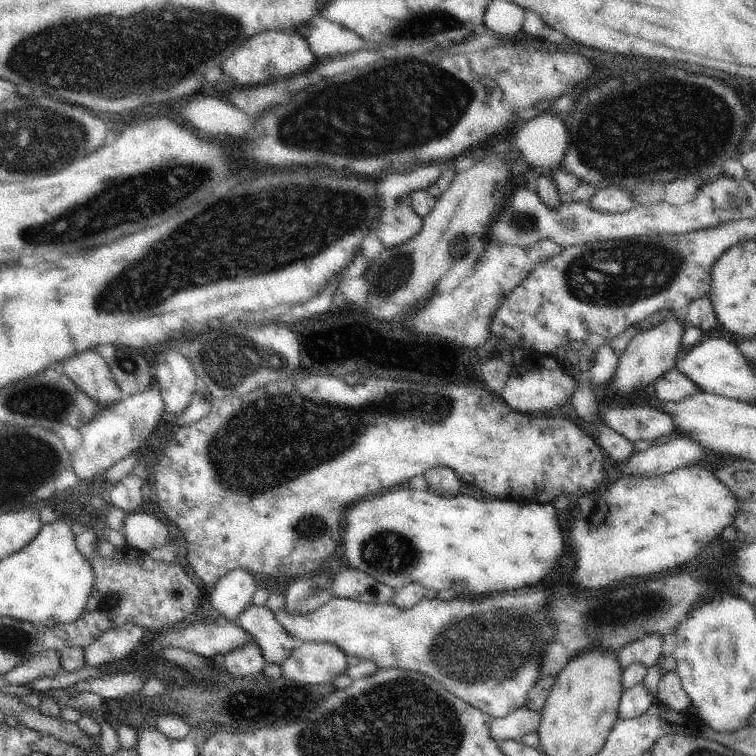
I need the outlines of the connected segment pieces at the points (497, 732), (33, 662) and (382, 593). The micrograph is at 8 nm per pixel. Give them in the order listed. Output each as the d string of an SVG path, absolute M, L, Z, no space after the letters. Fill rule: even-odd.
M519 708L516 712L511 712L506 718L495 718L490 726L490 738L499 742L505 740L519 740L522 736L530 732L538 732L542 722L540 711Z
M41 650L36 656L5 674L4 680L12 686L24 686L46 676L56 676L61 668L58 651Z
M352 567L334 575L332 592L334 597L356 599L370 604L388 603L396 594L395 588Z

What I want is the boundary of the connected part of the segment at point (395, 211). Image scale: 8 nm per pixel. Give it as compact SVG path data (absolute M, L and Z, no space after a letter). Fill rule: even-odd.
M396 201L390 214L382 214L376 234L386 248L394 248L408 242L422 227L423 218L420 218L412 207Z

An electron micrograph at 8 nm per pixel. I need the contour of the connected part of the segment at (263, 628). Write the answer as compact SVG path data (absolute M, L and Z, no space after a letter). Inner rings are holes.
M252 606L234 622L246 632L255 634L259 638L260 650L266 664L281 665L300 645L298 638L290 634L283 635L288 630L278 624L276 616L266 606Z

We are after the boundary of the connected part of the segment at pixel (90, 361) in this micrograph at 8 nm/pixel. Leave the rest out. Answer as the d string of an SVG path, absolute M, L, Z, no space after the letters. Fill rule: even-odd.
M94 350L66 360L62 368L66 376L101 408L111 407L124 398L108 363Z

